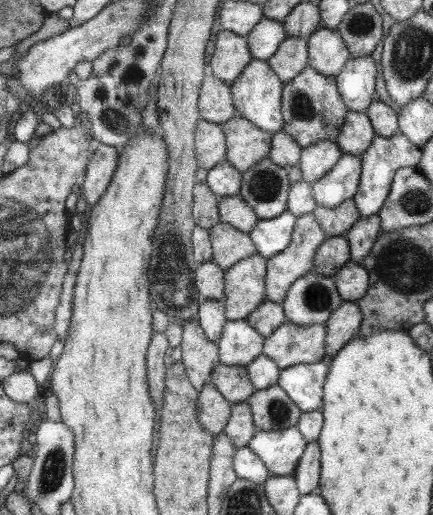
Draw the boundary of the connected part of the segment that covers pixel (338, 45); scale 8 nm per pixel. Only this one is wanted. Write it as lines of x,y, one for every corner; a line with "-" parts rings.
321,26
307,39
307,42
308,65
324,75
339,75
344,65
352,59
352,54
344,38
340,36
340,31
329,30

